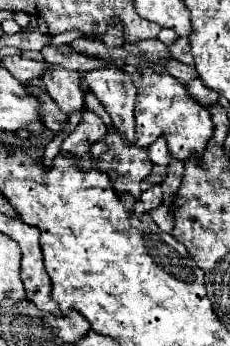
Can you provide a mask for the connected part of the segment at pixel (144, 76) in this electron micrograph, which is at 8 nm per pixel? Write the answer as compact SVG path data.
M125 65L127 73L132 76L132 81L137 88L135 103L135 131L137 131L137 145L149 147L159 135L167 137L169 151L175 159L187 159L191 157L191 151L197 151L197 155L203 153L211 133L213 133L213 119L211 113L197 103L193 97L189 97L183 83L179 83L173 75L167 71L153 69L150 65Z

